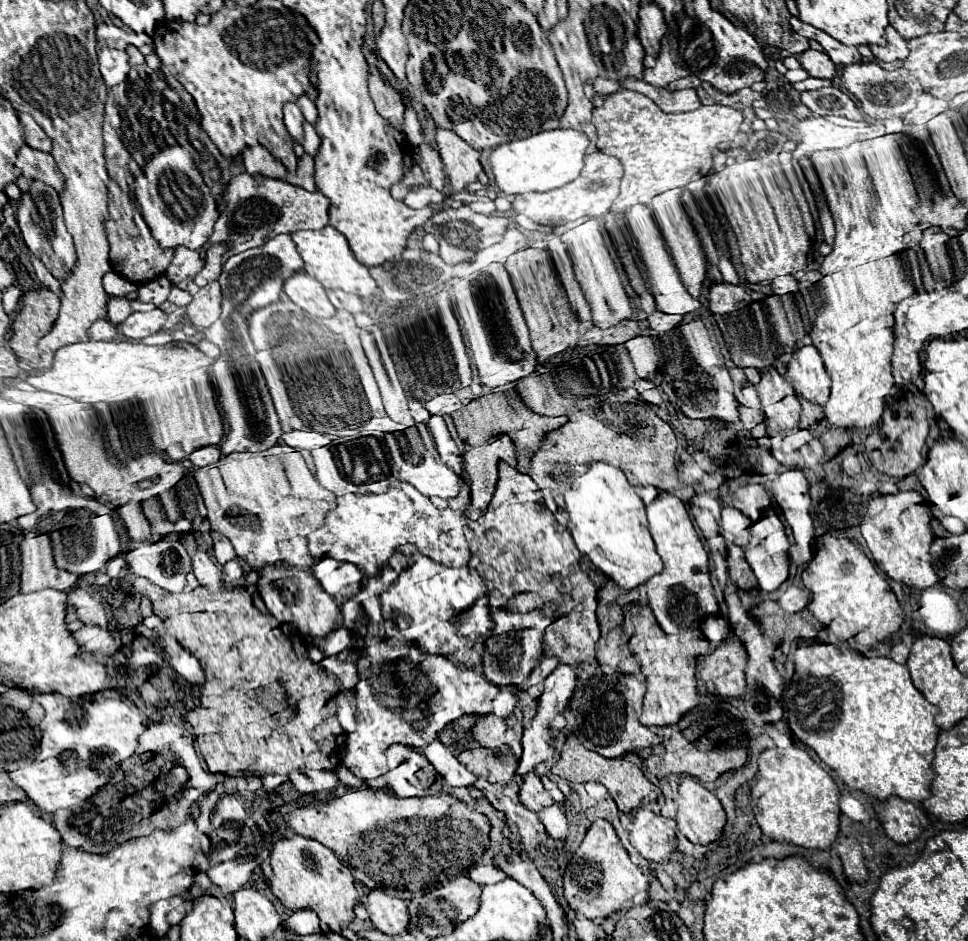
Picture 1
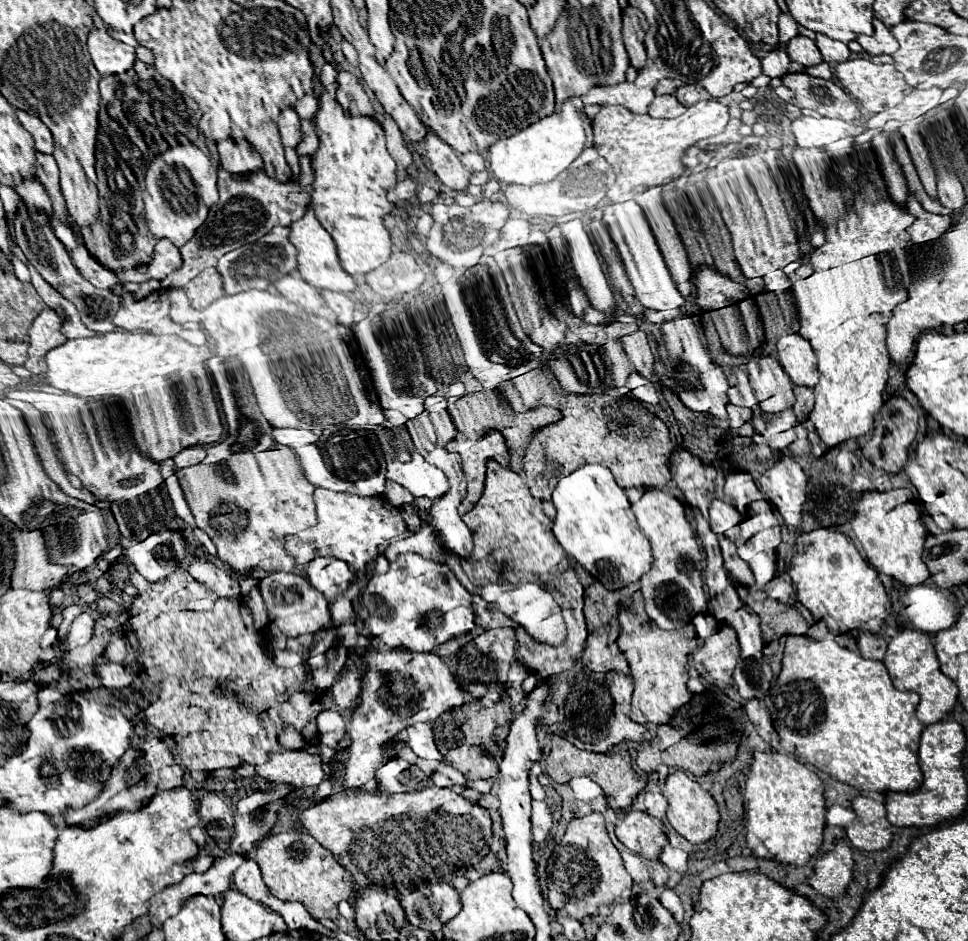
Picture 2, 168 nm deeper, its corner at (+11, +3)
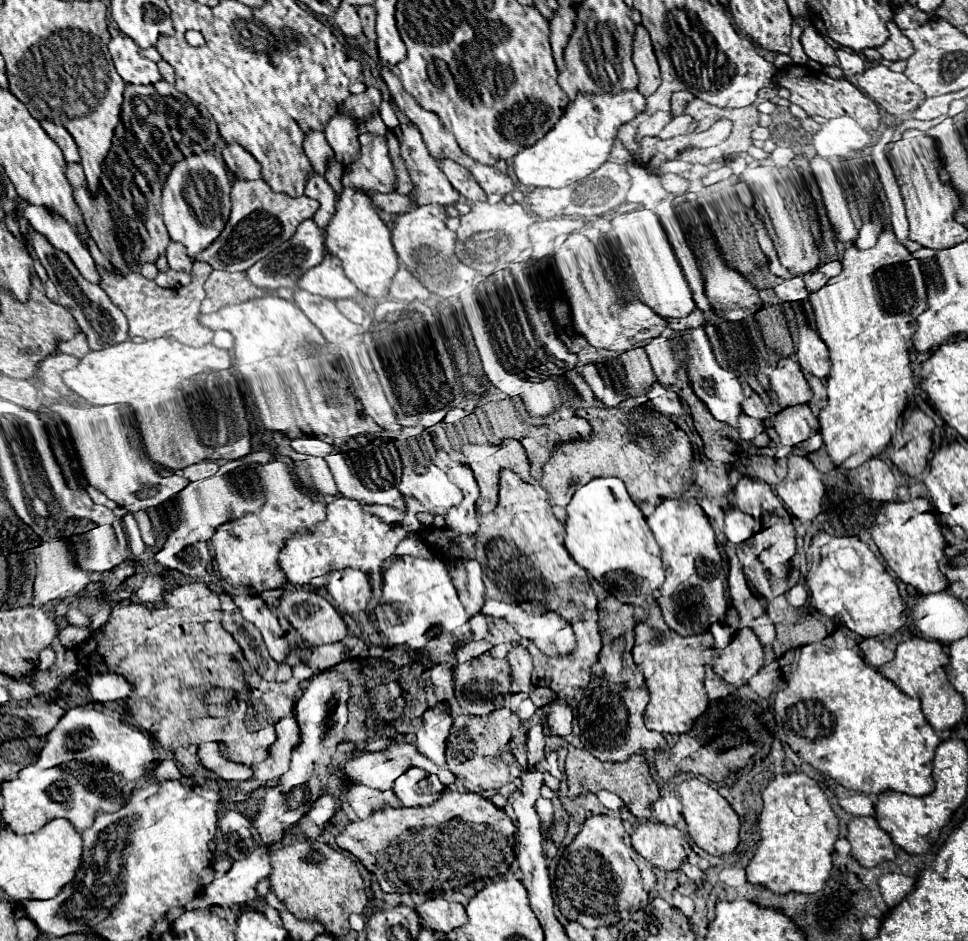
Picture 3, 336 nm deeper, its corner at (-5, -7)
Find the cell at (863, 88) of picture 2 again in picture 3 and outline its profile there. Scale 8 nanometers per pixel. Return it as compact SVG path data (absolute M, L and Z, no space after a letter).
M884 64L864 70L856 80L860 90L890 116L908 114L916 110L926 98L914 82L910 82L904 74L892 72Z

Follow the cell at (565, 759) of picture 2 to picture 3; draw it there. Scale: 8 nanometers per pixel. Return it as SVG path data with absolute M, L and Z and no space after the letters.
M570 746L568 756L566 756L566 778L568 778L568 788L570 788L568 796L570 798L576 798L578 794L582 794L582 790L588 790L588 792L608 790L608 792L618 794L636 818L650 818L652 816L650 806L660 798L660 790L658 790L656 782L652 780L648 762L644 760L642 754L634 754L626 762L600 762L590 752Z

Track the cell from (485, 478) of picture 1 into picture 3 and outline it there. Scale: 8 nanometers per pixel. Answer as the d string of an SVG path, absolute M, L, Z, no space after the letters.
M504 440L500 446L466 444L462 446L462 454L466 458L466 464L472 468L474 478L480 486L478 510L484 514L496 508L500 470L510 468L512 472L518 472L518 476L524 482L536 484L536 480L530 476L526 452L518 440Z

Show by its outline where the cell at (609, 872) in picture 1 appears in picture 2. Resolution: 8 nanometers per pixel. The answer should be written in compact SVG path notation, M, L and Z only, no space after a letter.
M592 812L582 818L572 818L566 826L566 834L562 836L562 842L554 848L548 866L548 902L554 910L566 910L572 918L582 920L588 914L598 914L600 906L610 906L610 904L621 903L631 900L633 880L624 868L620 852L614 848L606 826L604 826L604 816L600 812Z

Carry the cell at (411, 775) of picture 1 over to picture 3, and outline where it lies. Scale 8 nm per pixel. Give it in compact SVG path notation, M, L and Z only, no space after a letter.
M410 768L394 780L392 790L404 806L428 806L442 796L444 786L434 774L428 774L420 768Z

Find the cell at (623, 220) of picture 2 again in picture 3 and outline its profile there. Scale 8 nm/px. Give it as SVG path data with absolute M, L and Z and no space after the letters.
M640 208L640 210L616 216L612 220L612 226L614 226L616 238L622 244L622 252L626 254L630 262L634 278L638 282L640 294L644 298L642 302L650 306L662 318L684 318L690 312L694 312L696 304L692 300L692 290L688 288L688 282L684 280L682 268L672 252L672 246L668 244L668 238L664 236L660 218L654 212Z

